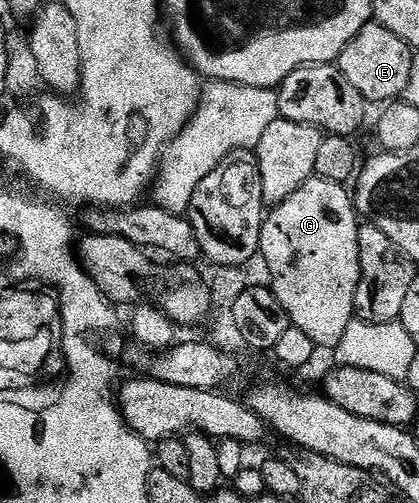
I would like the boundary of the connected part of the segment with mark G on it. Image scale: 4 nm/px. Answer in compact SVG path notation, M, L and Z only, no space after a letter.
M308 179L304 185L287 201L276 204L266 214L265 224L261 230L260 258L265 258L269 266L269 275L273 278L271 290L283 305L289 315L292 326L303 329L311 341L319 349L335 349L339 341L343 341L343 333L347 333L347 325L355 318L353 306L355 293L361 276L359 265L359 216L352 194L345 192L346 188L335 181Z

